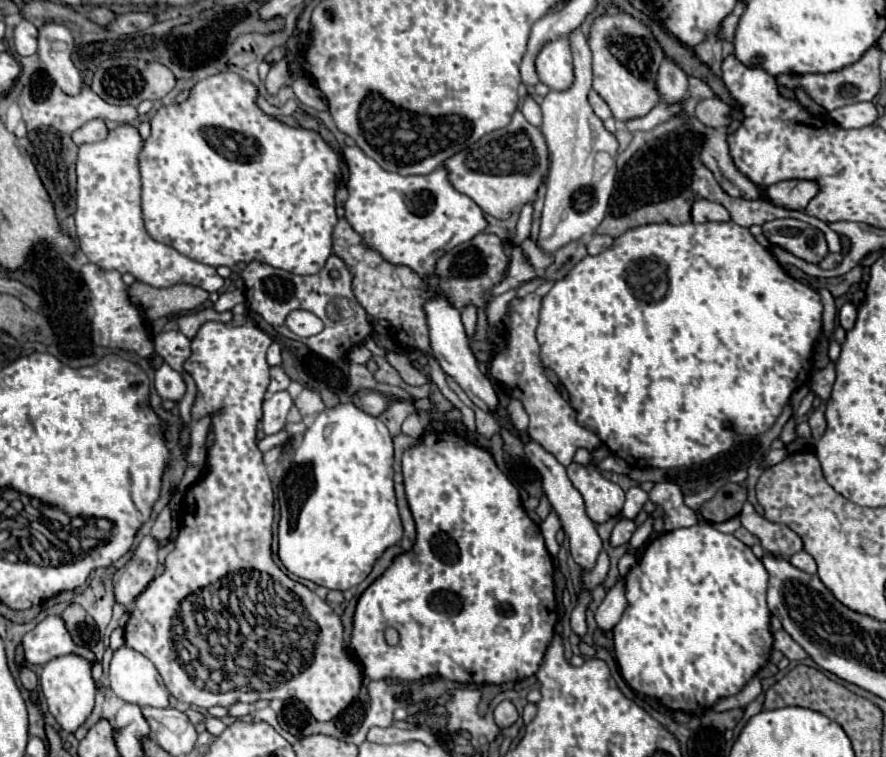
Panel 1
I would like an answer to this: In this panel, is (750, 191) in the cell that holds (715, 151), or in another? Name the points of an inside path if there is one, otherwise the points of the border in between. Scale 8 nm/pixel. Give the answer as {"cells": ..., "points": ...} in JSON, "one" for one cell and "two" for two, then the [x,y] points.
{"cells":"one","points":[[728,173]]}

